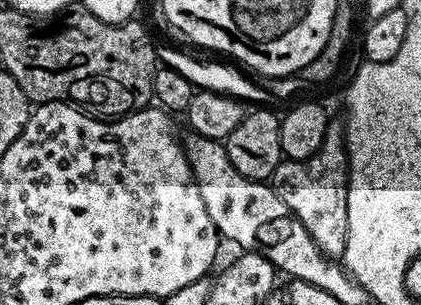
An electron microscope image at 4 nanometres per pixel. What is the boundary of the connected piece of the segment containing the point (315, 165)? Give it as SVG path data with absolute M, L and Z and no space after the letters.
M335 121L328 122L325 141L321 149L308 159L284 158L273 169L270 185L289 205L293 217L305 225L309 237L318 245L322 255L338 260L345 253L349 233L349 213L347 212L347 140L342 126Z

